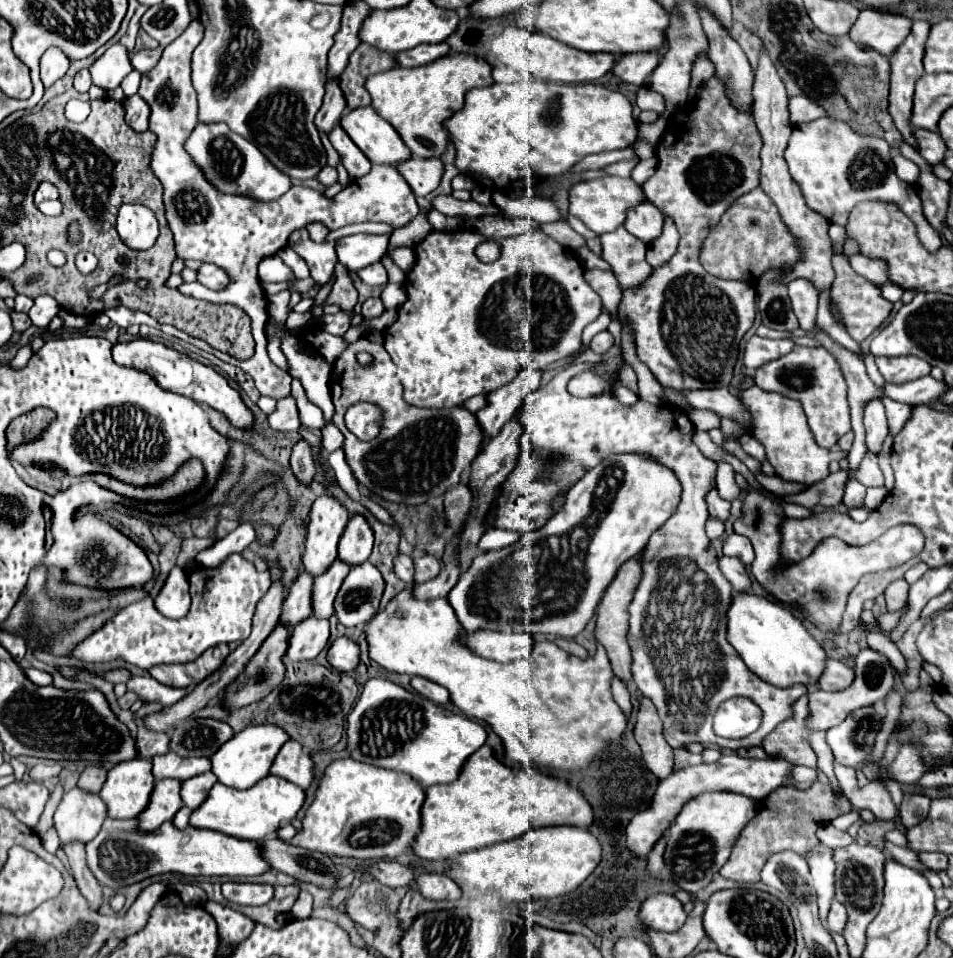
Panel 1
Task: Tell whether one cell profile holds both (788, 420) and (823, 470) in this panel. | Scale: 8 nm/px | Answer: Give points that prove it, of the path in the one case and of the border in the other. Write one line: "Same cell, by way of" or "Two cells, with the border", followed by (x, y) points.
Same cell, by way of (807, 458)

